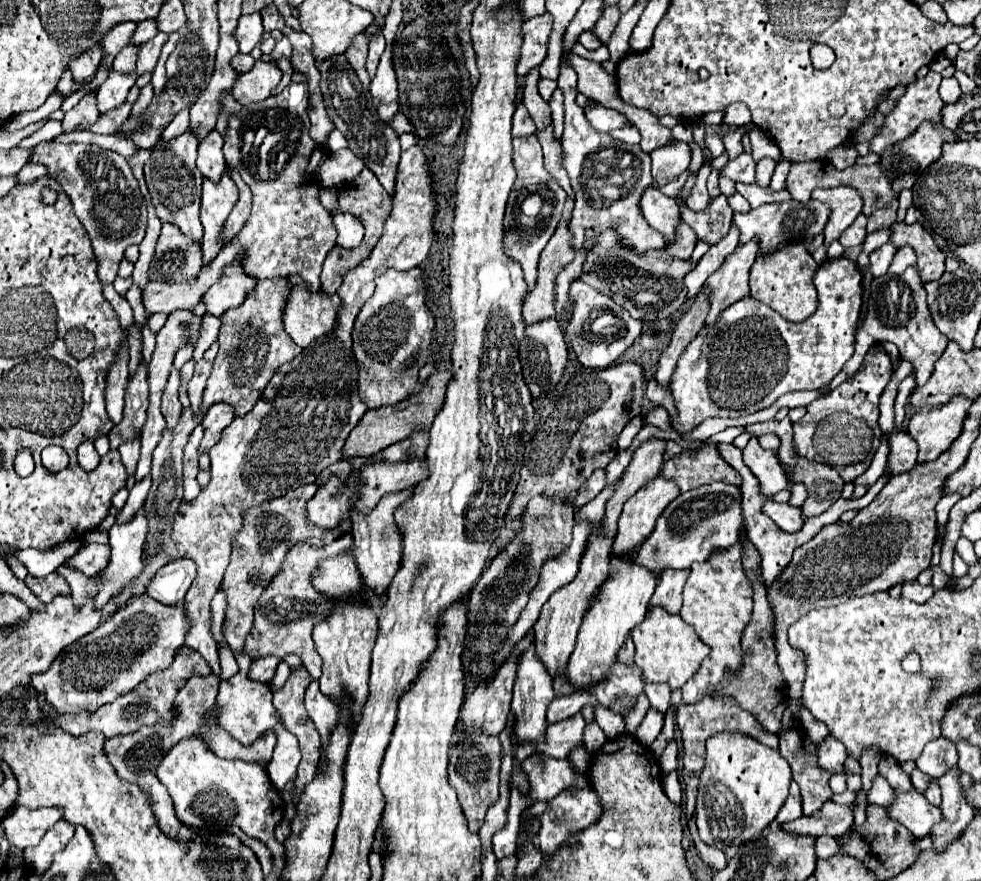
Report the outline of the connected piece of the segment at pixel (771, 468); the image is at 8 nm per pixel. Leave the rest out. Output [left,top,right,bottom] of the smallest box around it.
[744,437,788,497]

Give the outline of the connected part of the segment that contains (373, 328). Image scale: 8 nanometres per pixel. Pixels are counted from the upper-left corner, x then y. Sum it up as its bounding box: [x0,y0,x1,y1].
[354,269,432,409]

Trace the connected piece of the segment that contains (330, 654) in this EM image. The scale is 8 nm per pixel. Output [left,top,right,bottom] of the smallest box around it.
[312,551,378,715]

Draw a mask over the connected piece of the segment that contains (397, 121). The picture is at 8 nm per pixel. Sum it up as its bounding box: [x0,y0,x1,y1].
[388,111,412,135]

